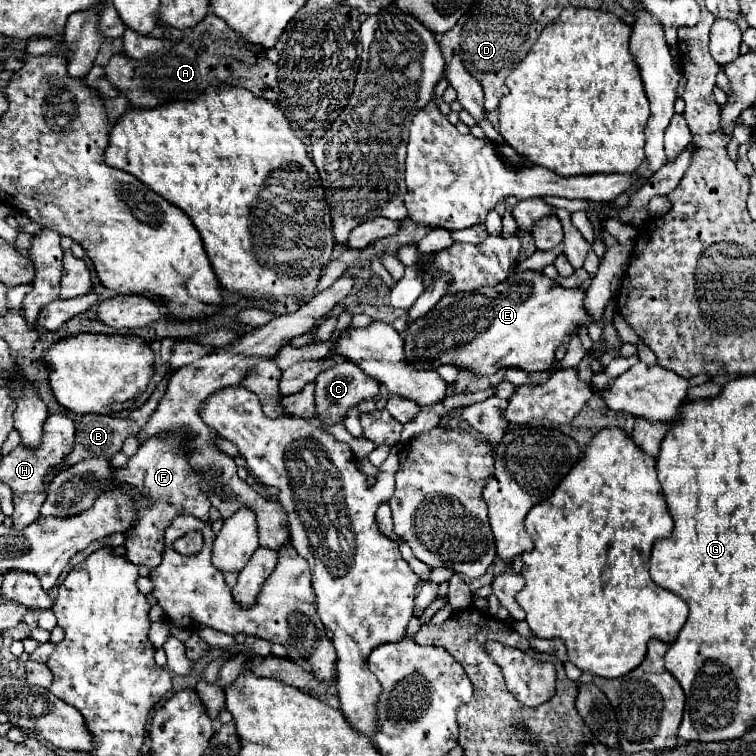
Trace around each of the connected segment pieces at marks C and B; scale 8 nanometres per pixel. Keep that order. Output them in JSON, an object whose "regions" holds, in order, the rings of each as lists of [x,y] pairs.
{"regions":[[[[339,363],[315,379],[315,417],[323,425],[335,425],[341,423],[351,407],[357,407],[365,399],[373,399],[379,393],[379,383],[375,379],[369,379],[355,363]]],[[[163,377],[163,381],[161,381],[159,387],[155,389],[155,393],[149,397],[149,401],[147,401],[143,407],[139,407],[137,411],[133,411],[131,417],[119,419],[119,417],[109,417],[109,415],[83,415],[81,421],[77,423],[75,449],[69,453],[67,463],[69,463],[69,465],[75,465],[75,463],[85,461],[85,459],[91,459],[91,457],[111,457],[113,453],[121,451],[123,441],[125,441],[127,437],[131,437],[131,435],[137,435],[137,433],[141,431],[141,427],[147,423],[147,419],[151,417],[151,413],[155,411],[157,403],[159,403],[161,397],[165,395],[167,381],[169,381],[169,377]]]]}

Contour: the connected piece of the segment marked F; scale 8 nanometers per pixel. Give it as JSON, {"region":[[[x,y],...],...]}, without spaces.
{"region":[[[177,433],[153,437],[147,445],[141,445],[127,465],[115,471],[115,485],[135,485],[135,489],[143,489],[143,493],[151,497],[151,505],[143,505],[143,509],[139,509],[139,521],[125,531],[125,557],[133,565],[147,565],[149,569],[155,569],[161,563],[165,549],[163,531],[177,513],[189,513],[201,521],[209,521],[211,501],[205,493],[201,493],[199,475],[191,471],[187,463],[187,449]]]}

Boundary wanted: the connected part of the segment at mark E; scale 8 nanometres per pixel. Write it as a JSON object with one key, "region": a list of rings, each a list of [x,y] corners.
{"region":[[[537,271],[513,273],[507,281],[495,287],[483,287],[471,293],[455,293],[445,295],[431,309],[431,313],[419,317],[407,325],[401,333],[405,339],[405,357],[407,361],[421,363],[427,361],[431,367],[439,365],[455,365],[459,369],[467,369],[469,373],[483,377],[497,373],[499,369],[521,369],[525,373],[545,371],[553,363],[553,353],[557,345],[569,345],[573,337],[573,329],[577,323],[589,325],[591,319],[583,309],[585,291],[581,289],[561,289],[553,279]]]}

